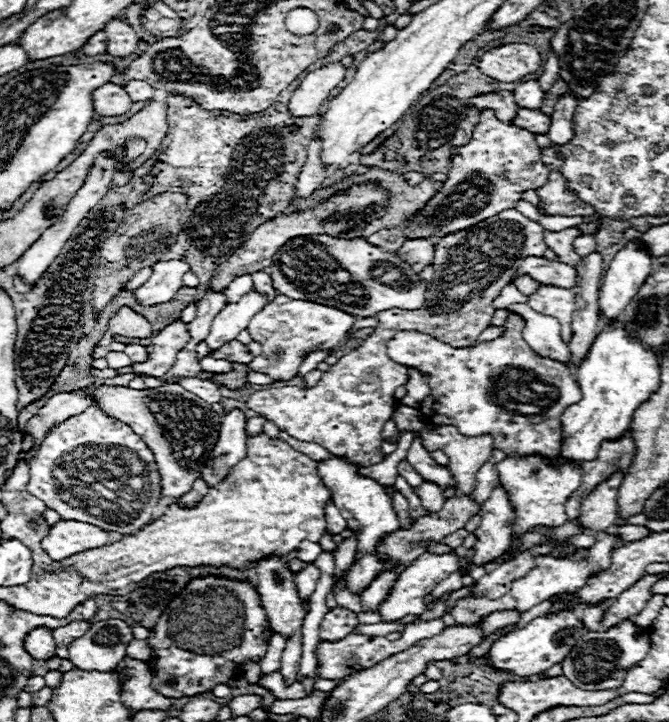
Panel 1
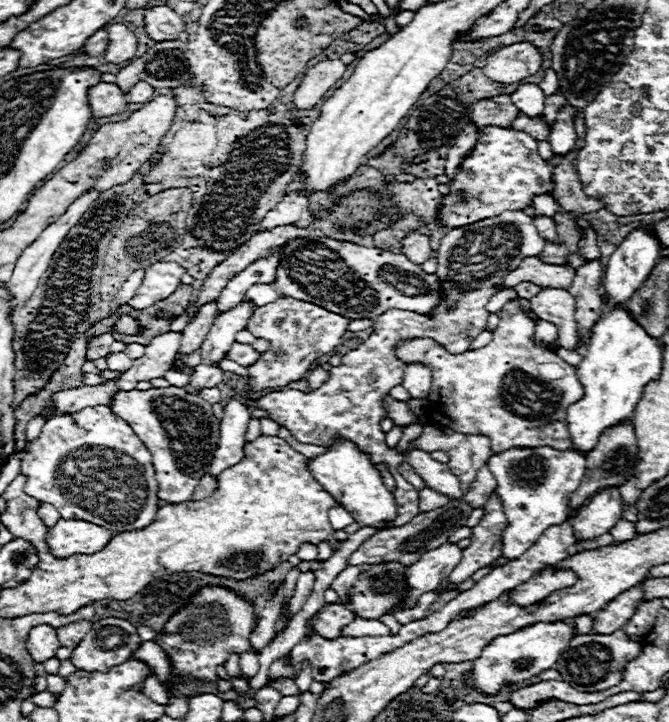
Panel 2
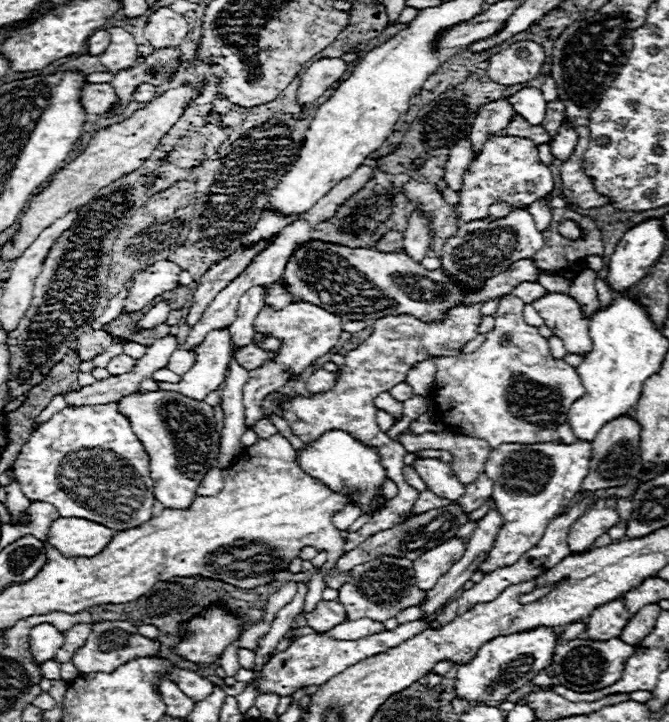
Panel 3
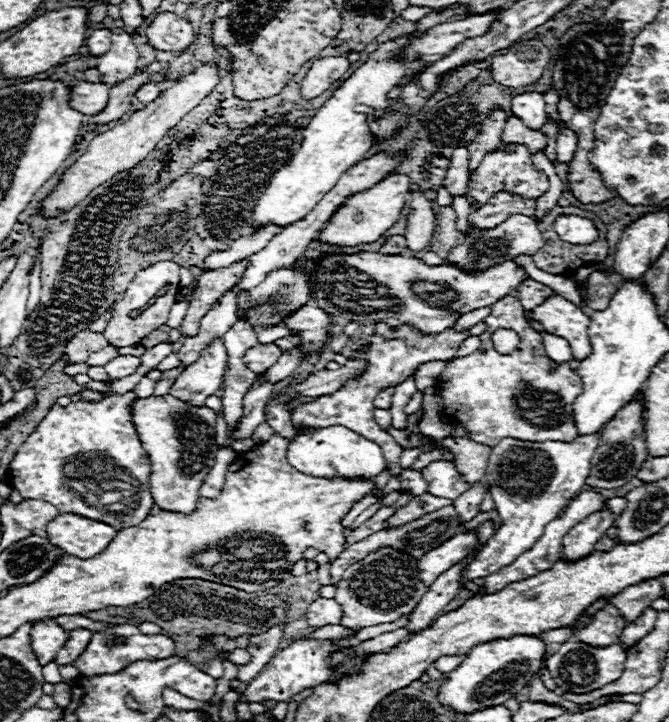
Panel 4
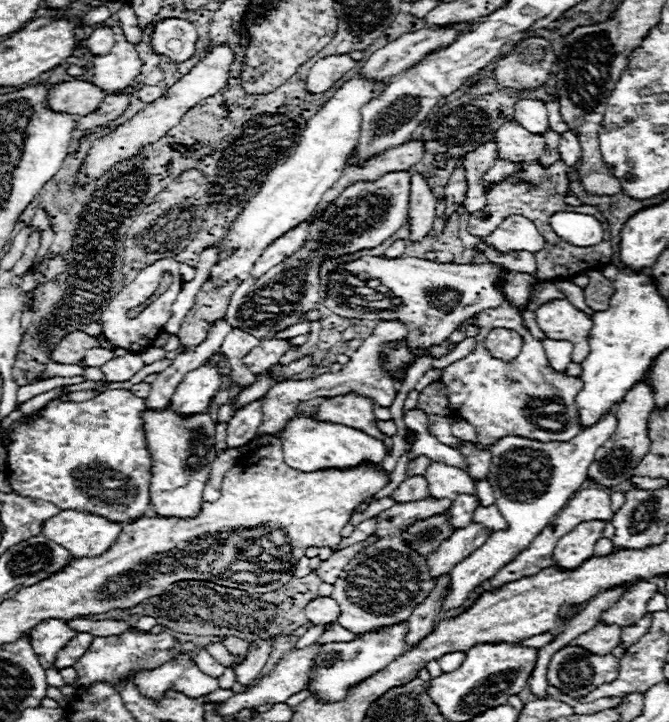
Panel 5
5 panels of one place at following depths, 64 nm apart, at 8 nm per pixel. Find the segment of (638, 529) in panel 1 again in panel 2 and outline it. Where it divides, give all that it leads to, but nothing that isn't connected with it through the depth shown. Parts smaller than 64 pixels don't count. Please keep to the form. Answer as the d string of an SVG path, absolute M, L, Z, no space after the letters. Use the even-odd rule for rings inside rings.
M620 520L618 526L614 526L614 530L610 530L610 534L616 542L624 542L624 540L630 540L630 538L638 536L636 526L632 522L626 522L626 520Z

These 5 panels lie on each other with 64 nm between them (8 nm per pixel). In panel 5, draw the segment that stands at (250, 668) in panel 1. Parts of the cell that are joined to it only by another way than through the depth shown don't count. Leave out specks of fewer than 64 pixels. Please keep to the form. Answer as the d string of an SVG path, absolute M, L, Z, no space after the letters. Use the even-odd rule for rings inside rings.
M218 642L218 644L208 644L206 650L208 650L220 664L224 664L224 666L231 666L242 662L240 657L231 655L220 642Z

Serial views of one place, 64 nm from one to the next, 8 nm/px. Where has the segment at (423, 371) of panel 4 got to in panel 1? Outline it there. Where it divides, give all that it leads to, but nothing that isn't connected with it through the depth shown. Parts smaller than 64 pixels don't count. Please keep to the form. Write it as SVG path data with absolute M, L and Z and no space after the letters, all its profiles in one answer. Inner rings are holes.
M410 370L410 380L406 384L406 395L404 398L398 400L398 404L404 404L410 407L416 407L420 403L420 400L428 394L428 386L426 386L426 380L422 378L420 372L416 370Z

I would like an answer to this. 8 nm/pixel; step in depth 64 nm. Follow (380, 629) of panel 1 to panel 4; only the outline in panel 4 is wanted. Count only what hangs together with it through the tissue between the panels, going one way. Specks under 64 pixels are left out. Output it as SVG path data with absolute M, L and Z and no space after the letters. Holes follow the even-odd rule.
M340 624L336 626L324 626L324 628L316 628L310 636L312 638L322 638L322 640L338 640L338 638L344 638L344 636L354 636L356 630L348 630Z

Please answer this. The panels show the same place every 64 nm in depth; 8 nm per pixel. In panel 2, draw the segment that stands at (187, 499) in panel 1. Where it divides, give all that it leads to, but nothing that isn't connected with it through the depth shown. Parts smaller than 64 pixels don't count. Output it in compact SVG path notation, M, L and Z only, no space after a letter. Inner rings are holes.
M204 476L202 482L198 482L198 486L194 490L194 496L190 496L190 500L202 500L202 498L210 496L216 490L216 482L218 480L212 478L212 476Z

